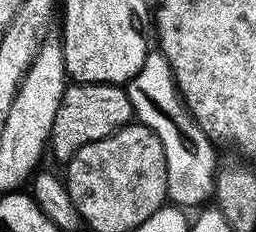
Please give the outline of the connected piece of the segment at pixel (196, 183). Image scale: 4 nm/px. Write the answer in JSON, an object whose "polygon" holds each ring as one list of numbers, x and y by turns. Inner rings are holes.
{"polygon":[[158,50,148,51,141,70,137,70,137,74,127,81,125,87,129,94,129,102,135,111,134,119,153,130,153,134,157,134,161,142,161,150,165,150,168,201,184,210,191,210,194,204,206,205,212,199,215,190,217,148,185,106,173,70,163,53]]}

